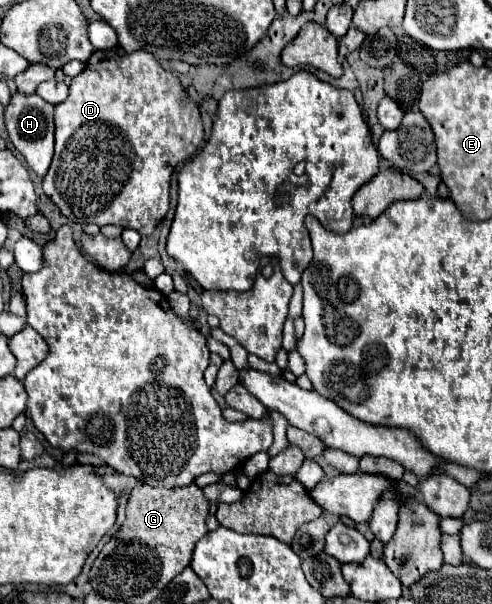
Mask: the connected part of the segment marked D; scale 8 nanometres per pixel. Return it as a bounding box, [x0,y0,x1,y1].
[44,46,204,236]

